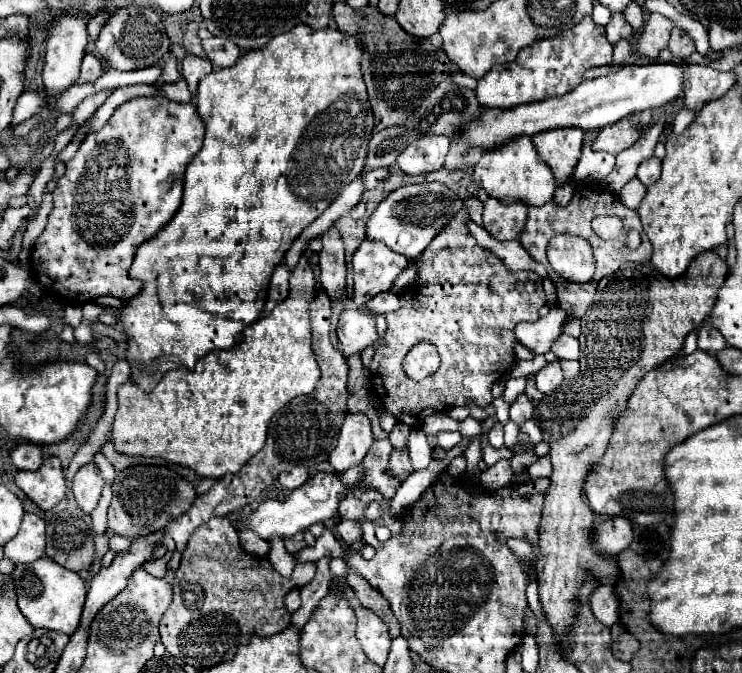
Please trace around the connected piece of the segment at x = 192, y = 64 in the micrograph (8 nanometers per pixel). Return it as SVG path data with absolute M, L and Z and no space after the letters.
M187 55L185 59L183 59L183 79L187 81L187 85L189 85L189 91L195 95L195 91L197 91L197 85L199 85L199 81L201 81L201 77L203 75L207 75L209 71L213 69L213 65L211 65L211 61L209 59L201 59L201 57L191 57L191 55Z

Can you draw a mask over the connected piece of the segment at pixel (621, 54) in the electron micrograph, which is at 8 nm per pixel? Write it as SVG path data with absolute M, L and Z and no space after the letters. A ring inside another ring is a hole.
M620 40L613 49L613 57L610 65L621 64L628 59L633 59L637 64L648 64L649 60L646 57L641 57L630 49L630 43L627 40ZM627 42L627 43L626 43Z

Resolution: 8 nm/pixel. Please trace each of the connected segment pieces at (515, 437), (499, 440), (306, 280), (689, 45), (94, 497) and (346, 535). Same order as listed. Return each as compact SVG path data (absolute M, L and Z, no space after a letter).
M509 421L505 425L505 447L513 451L515 445L517 445L517 441L519 441L519 427L513 421Z
M497 423L497 425L487 433L487 439L489 439L489 445L491 445L491 447L495 447L495 449L503 447L503 425Z
M301 257L299 265L295 265L295 269L291 271L289 289L315 289L313 269L311 269L307 257Z
M675 29L673 35L671 35L669 51L673 51L675 57L687 59L691 53L695 53L695 43L693 43L693 39L683 29Z
M87 463L75 473L73 495L77 499L77 505L87 515L97 507L97 501L101 497L101 489L103 489L103 477L101 477L95 463Z
M343 519L343 521L341 521L341 537L343 537L343 541L345 541L347 545L359 541L359 539L361 539L361 525L359 525L357 521L347 521L347 519Z

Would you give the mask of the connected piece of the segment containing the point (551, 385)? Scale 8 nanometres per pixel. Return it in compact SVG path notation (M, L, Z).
M559 361L551 363L551 365L545 365L541 371L537 371L535 375L535 387L541 391L541 393L551 393L555 391L563 381L563 373L561 373L561 367L559 367Z

